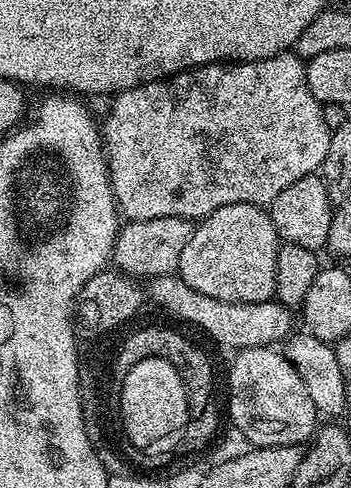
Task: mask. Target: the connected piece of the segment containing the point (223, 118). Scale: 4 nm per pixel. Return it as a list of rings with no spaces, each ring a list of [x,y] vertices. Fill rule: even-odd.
[[[289,51],[261,61],[200,65],[196,69],[184,69],[173,77],[165,77],[163,81],[147,81],[144,85],[135,85],[132,89],[115,94],[113,101],[116,102],[108,113],[108,122],[103,122],[102,125],[102,140],[108,159],[108,174],[112,180],[112,190],[116,196],[119,212],[128,221],[167,217],[203,219],[218,211],[218,207],[226,207],[230,203],[250,203],[268,207],[281,191],[286,191],[286,187],[290,187],[290,183],[298,183],[298,179],[316,173],[320,164],[326,159],[332,130],[326,127],[326,119],[322,119],[320,101],[314,99],[314,95],[310,95],[310,87],[306,87],[304,66],[305,62],[297,57],[295,52]]]

